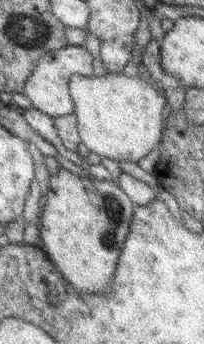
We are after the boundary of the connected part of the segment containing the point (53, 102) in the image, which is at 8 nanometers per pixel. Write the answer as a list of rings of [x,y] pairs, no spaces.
[[[67,46],[60,50],[46,53],[38,62],[34,73],[26,81],[24,94],[33,103],[33,108],[58,118],[68,116],[75,111],[74,100],[70,94],[70,79],[74,75],[94,76],[94,56],[85,47]]]

